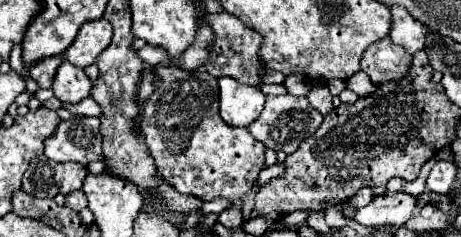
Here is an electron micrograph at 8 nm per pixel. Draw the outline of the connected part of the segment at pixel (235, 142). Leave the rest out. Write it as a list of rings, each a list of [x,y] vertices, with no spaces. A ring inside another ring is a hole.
[[[157,65],[153,75],[155,91],[145,101],[141,131],[145,133],[145,143],[151,149],[159,175],[175,191],[195,195],[201,201],[213,201],[215,197],[241,199],[265,167],[265,147],[247,129],[229,127],[219,117],[215,103],[207,99],[209,91],[197,93],[197,89],[219,89],[219,79],[203,67],[185,71],[175,65]]]

